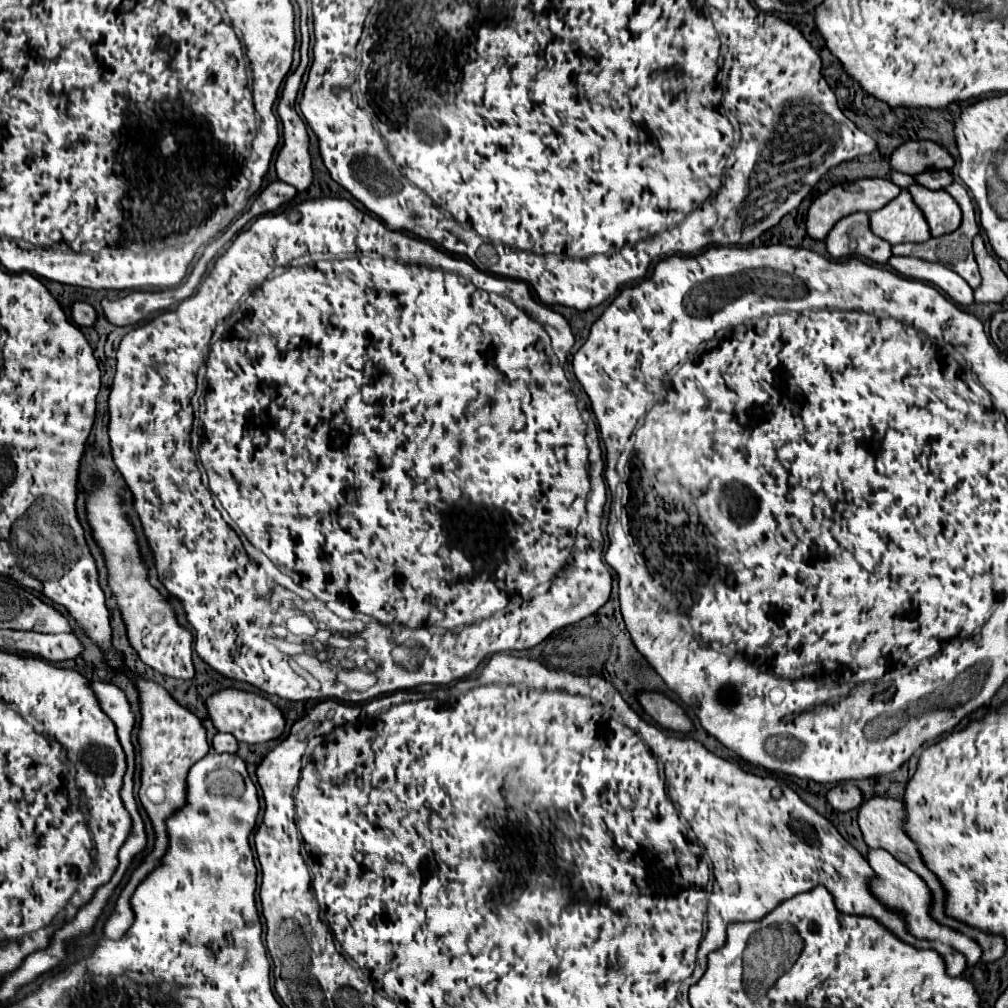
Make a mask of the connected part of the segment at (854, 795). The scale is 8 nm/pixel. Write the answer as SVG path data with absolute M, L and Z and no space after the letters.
M844 782L844 784L834 786L834 788L828 792L826 798L828 798L828 802L832 804L832 808L838 810L838 812L856 810L856 808L860 808L860 804L864 802L864 800L862 800L862 792L860 792L852 782Z

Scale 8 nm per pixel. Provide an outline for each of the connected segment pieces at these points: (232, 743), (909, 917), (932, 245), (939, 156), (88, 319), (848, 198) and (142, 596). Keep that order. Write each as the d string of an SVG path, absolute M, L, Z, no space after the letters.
M216 734L212 740L212 746L216 752L236 752L238 750L238 742L234 740L234 736L230 734Z
M870 850L868 852L868 862L872 866L872 870L876 872L876 878L870 882L872 892L888 906L894 908L896 912L904 912L906 914L906 922L908 922L908 930L916 936L916 938L926 938L926 940L940 940L950 944L952 948L956 948L958 952L962 952L968 960L968 966L976 966L982 958L982 948L978 948L978 944L974 944L974 940L970 940L970 936L948 928L940 922L936 922L930 914L932 908L932 896L930 896L930 888L926 888L926 882L916 874L910 872L910 868L906 868L902 862L894 860L894 856L890 856L890 852L886 850Z
M950 184L948 188L944 188L952 194L952 198L958 202L958 206L962 208L962 226L950 234L944 234L940 238L930 238L922 244L898 244L898 246L892 246L892 252L894 256L914 256L914 258L922 258L922 260L930 260L930 262L938 262L950 270L954 270L956 274L960 274L974 290L980 286L980 270L976 266L976 260L974 260L974 252L972 252L972 240L974 236L980 232L980 226L976 222L976 210L974 210L974 204L972 204L972 198L966 190L964 184Z
M910 140L890 156L894 170L906 174L922 174L926 170L950 170L956 160L952 154L932 140Z
M76 302L72 306L72 318L78 326L94 326L98 320L98 312L86 302Z
M864 178L864 180L856 180L856 182L844 182L844 184L836 184L832 186L826 194L818 196L814 200L814 204L808 210L808 222L806 222L806 230L808 236L812 236L814 240L824 240L828 236L828 232L834 228L834 224L854 212L874 212L884 208L890 200L894 200L900 194L900 188L892 182L892 180L884 180L884 178Z
M96 488L90 494L86 504L88 508L88 522L92 526L94 540L104 550L108 572L110 572L110 588L118 596L118 604L122 608L122 618L128 628L128 638L134 650L138 652L140 660L158 670L160 674L192 680L194 678L194 664L192 664L192 634L184 630L174 616L174 610L168 602L162 600L156 588L148 582L148 570L142 566L140 550L136 544L134 530L126 520L124 512L118 510L116 498L106 488Z

